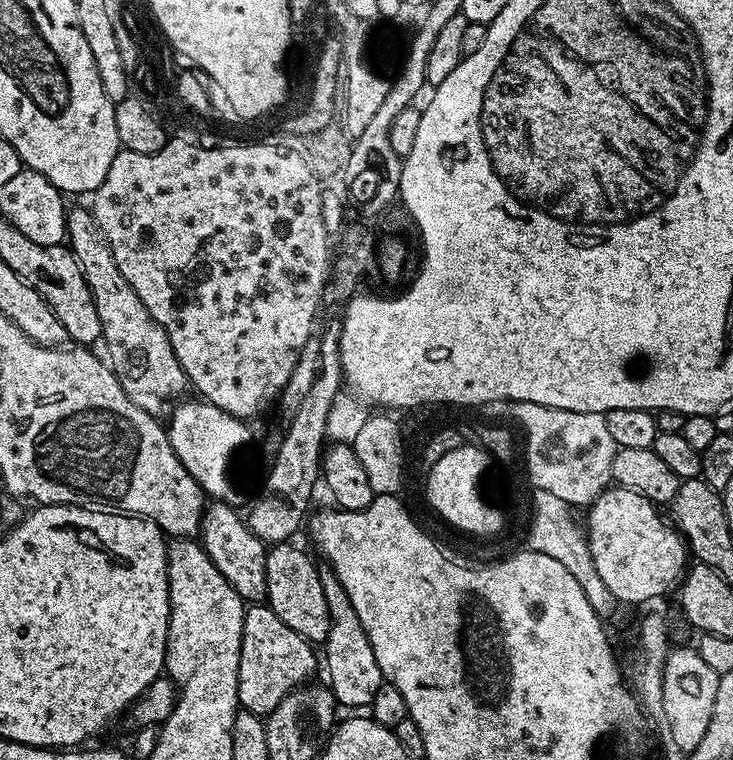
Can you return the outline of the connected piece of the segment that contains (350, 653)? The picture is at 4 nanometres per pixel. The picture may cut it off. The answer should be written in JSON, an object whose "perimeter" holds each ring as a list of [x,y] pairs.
{"perimeter":[[[330,566],[320,568],[322,594],[326,594],[326,606],[330,614],[330,630],[328,637],[322,641],[322,664],[328,667],[327,687],[336,695],[337,705],[344,704],[348,710],[360,710],[366,702],[372,701],[374,694],[386,682],[382,670],[378,666],[378,658],[374,658],[374,650],[370,646],[370,638],[358,618],[358,610],[354,610],[354,602],[350,602],[350,594],[338,582],[336,572]]]}

